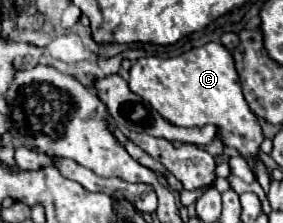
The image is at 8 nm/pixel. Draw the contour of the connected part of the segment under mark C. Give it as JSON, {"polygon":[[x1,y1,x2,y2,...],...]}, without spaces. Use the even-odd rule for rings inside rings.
{"polygon":[[207,43,199,49,191,49,169,59,141,57,129,69,129,89,151,103,151,107,171,125,217,125,217,137,227,147,237,149,241,155,257,155,259,145,265,139,255,113,243,99,233,57,221,43]]}

